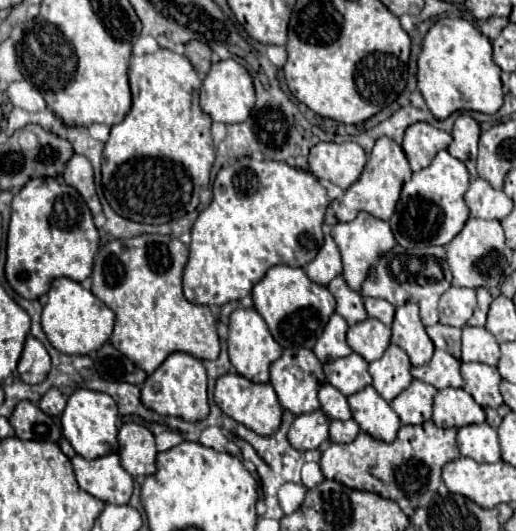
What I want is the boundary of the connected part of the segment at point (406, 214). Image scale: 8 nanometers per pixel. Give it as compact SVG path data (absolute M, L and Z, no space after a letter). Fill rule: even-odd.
M440 151L426 169L414 173L412 179L402 187L400 201L390 219L396 243L406 249L450 243L462 231L462 225L470 215L464 203L468 179L470 175L464 163L452 157L448 151Z

